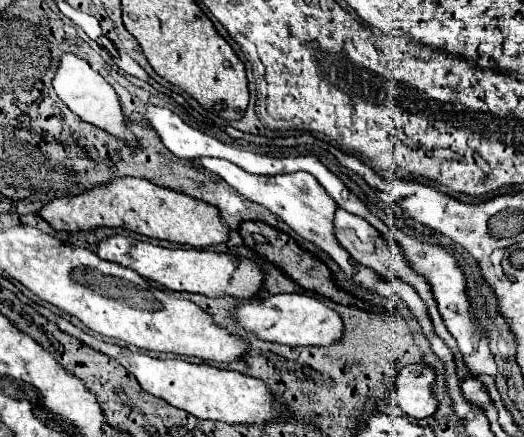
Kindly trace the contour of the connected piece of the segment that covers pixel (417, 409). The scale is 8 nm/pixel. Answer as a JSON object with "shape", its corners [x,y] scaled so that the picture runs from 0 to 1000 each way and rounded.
{"shape":[[[781,833],[758,860],[758,892],[750,897],[750,915],[769,938],[769,947],[784,957],[815,957],[823,952],[838,920],[826,906],[830,847],[815,833]]]}

